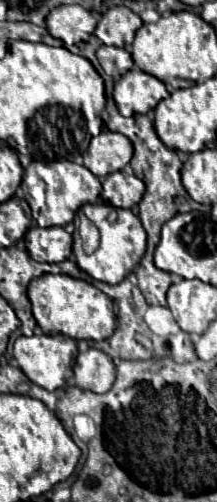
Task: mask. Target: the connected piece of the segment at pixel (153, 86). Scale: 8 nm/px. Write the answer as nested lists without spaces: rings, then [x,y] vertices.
[[[131,69],[125,77],[129,79],[129,83],[133,87],[133,109],[135,109],[135,113],[147,113],[161,99],[169,97],[165,83],[153,75],[145,73],[145,71]]]

